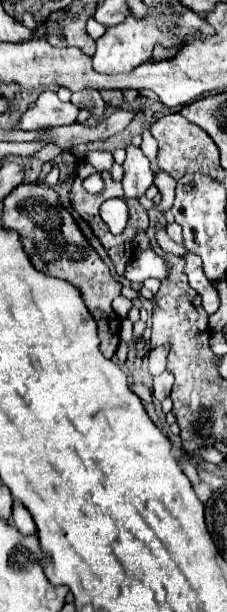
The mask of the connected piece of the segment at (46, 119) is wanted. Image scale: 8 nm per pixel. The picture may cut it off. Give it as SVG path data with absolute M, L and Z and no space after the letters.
M44 90L38 96L36 106L24 112L16 128L36 130L36 128L46 128L46 126L68 126L76 122L76 116L78 116L78 106L64 104L56 96L56 92Z

